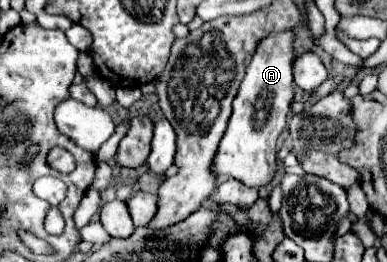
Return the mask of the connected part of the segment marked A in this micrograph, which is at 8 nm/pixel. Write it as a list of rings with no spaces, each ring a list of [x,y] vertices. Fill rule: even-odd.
[[[284,31],[266,37],[258,45],[234,99],[226,135],[222,137],[212,163],[216,179],[232,177],[250,189],[260,189],[272,181],[276,173],[276,141],[286,127],[286,117],[294,97],[292,39],[292,31]]]

